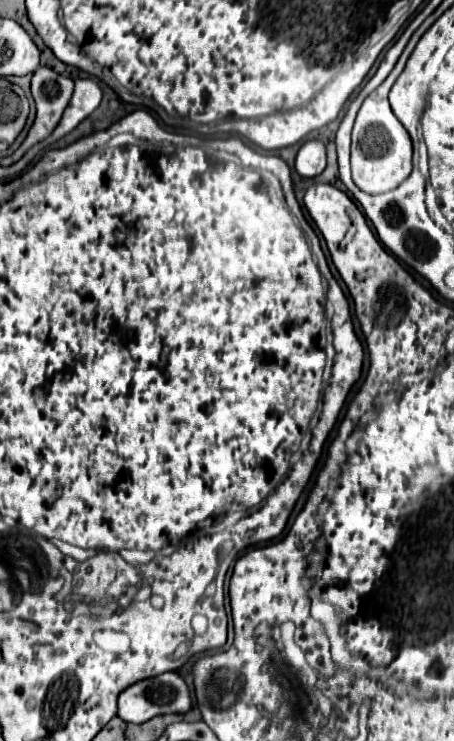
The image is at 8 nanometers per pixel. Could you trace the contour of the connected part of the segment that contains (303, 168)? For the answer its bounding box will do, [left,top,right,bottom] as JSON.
[296,141,326,177]

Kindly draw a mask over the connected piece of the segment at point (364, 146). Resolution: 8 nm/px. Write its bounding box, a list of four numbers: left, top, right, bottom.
[352,57,412,193]

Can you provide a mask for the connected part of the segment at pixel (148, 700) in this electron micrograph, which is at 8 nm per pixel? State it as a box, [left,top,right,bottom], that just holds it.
[118,673,192,725]

